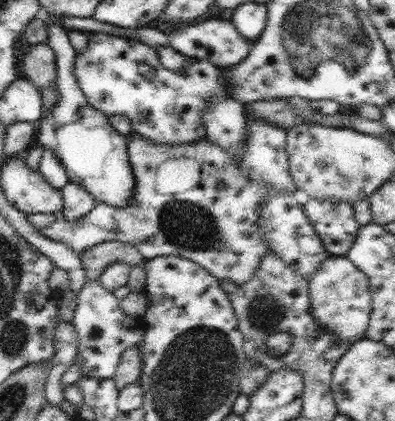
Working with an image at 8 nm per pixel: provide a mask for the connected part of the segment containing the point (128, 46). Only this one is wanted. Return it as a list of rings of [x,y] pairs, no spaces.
[[[105,32],[87,34],[88,43],[85,50],[76,54],[74,73],[88,103],[97,110],[112,117],[114,114],[125,115],[132,124],[132,130],[150,140],[153,144],[183,144],[199,142],[206,138],[206,128],[202,119],[202,110],[218,98],[225,100],[231,94],[226,89],[222,72],[224,67],[213,64],[210,60],[193,59],[180,71],[165,68],[155,47],[137,39],[126,39],[123,36]]]

